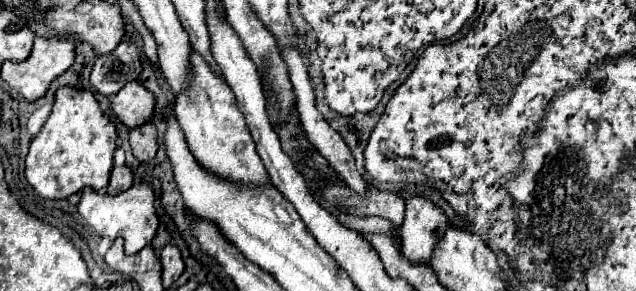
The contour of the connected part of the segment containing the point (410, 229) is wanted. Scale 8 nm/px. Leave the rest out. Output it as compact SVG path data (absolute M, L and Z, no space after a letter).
M420 196L406 200L406 218L400 228L402 254L412 264L418 264L420 260L420 264L430 266L432 252L442 240L446 226L448 218L430 200Z

